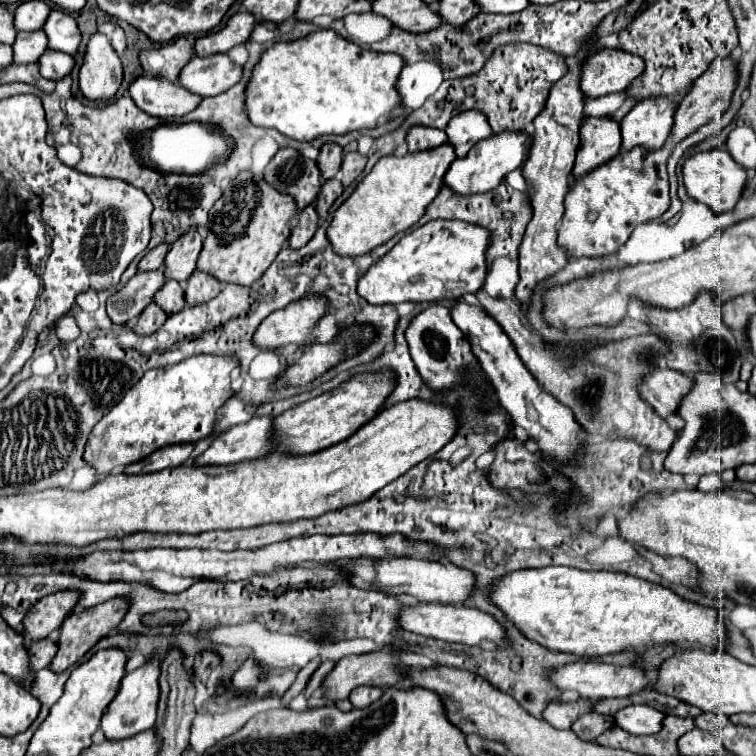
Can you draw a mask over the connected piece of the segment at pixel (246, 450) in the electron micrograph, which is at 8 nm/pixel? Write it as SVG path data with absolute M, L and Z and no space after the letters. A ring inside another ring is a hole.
M253 418L219 434L213 444L195 458L195 464L239 464L243 460L263 458L267 448L271 448L271 444L267 444L271 420L273 418Z

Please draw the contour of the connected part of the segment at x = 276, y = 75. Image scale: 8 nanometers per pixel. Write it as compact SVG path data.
M317 30L299 40L275 42L261 54L253 68L253 76L245 88L245 114L255 126L273 128L303 142L323 134L345 134L351 130L373 128L381 116L391 118L391 110L399 104L395 80L403 66L405 62L401 56L363 50L333 30Z

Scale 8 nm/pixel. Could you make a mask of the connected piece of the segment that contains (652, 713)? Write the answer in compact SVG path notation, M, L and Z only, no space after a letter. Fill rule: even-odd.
M643 704L627 706L615 714L615 718L621 720L621 728L629 734L657 734L663 716L663 712Z

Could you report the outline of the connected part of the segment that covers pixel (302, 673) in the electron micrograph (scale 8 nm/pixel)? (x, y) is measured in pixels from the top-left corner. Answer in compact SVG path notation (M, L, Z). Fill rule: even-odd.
M317 656L299 671L295 682L291 685L289 690L282 696L282 704L284 707L288 707L290 701L306 687L309 679L319 667L320 663L321 659L319 656Z

